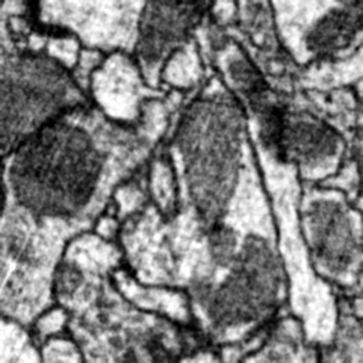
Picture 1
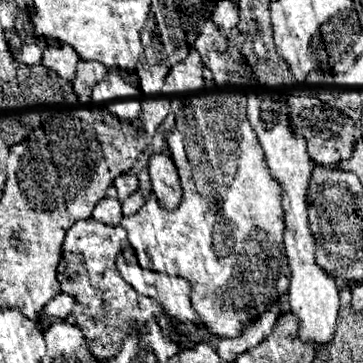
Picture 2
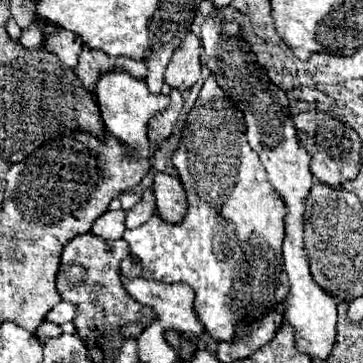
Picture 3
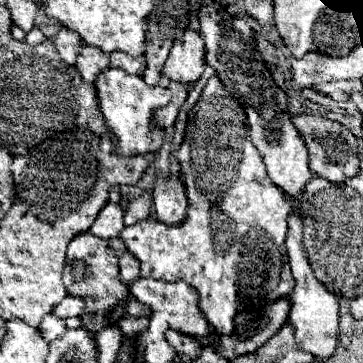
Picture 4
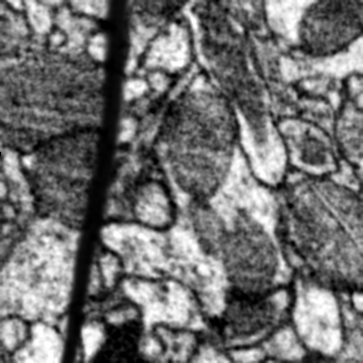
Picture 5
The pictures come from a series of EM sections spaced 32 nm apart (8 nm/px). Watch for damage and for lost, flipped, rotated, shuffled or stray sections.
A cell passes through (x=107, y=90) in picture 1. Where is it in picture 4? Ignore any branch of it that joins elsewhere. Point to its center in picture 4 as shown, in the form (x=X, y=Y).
(x=127, y=102)

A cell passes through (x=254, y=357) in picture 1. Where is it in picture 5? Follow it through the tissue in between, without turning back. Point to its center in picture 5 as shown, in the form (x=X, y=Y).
(x=283, y=344)

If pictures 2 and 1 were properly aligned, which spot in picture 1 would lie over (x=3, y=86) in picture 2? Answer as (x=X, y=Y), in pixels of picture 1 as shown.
(x=6, y=68)

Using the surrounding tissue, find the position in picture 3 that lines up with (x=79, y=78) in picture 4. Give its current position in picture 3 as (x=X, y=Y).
(x=81, y=81)

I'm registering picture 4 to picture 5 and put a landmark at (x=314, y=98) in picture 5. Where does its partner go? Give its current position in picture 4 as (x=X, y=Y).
(x=336, y=96)

